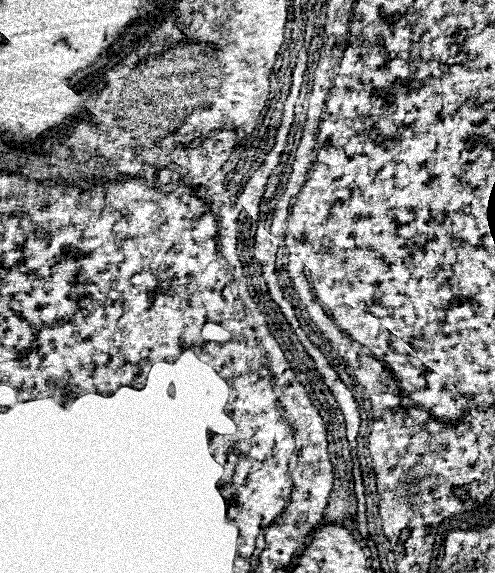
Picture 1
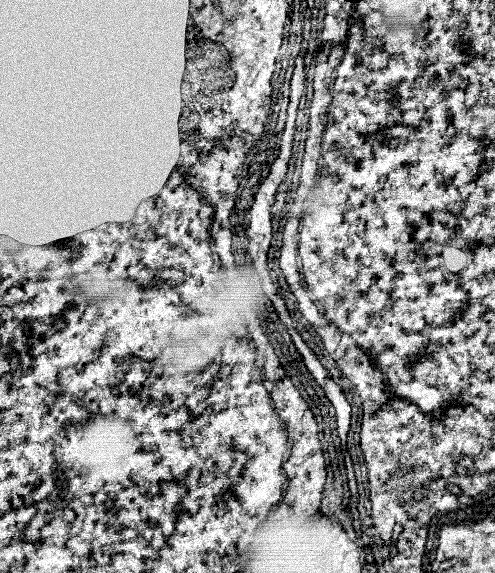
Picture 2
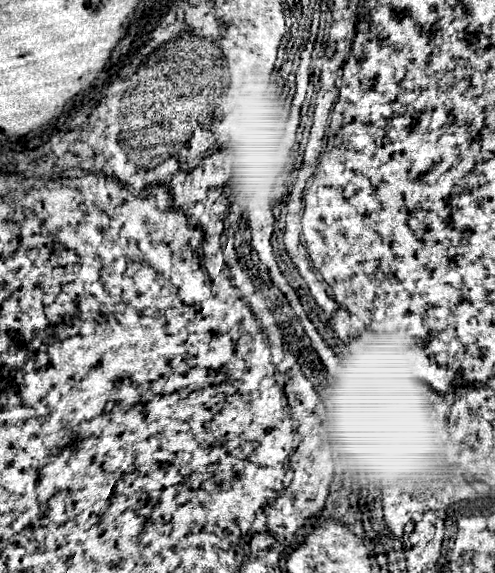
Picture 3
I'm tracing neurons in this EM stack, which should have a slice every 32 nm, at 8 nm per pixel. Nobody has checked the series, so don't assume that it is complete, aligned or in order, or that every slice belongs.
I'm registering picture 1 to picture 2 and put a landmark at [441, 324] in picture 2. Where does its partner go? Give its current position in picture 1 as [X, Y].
[432, 317]

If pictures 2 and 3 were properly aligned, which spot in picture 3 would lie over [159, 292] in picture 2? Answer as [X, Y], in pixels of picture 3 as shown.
[158, 321]

